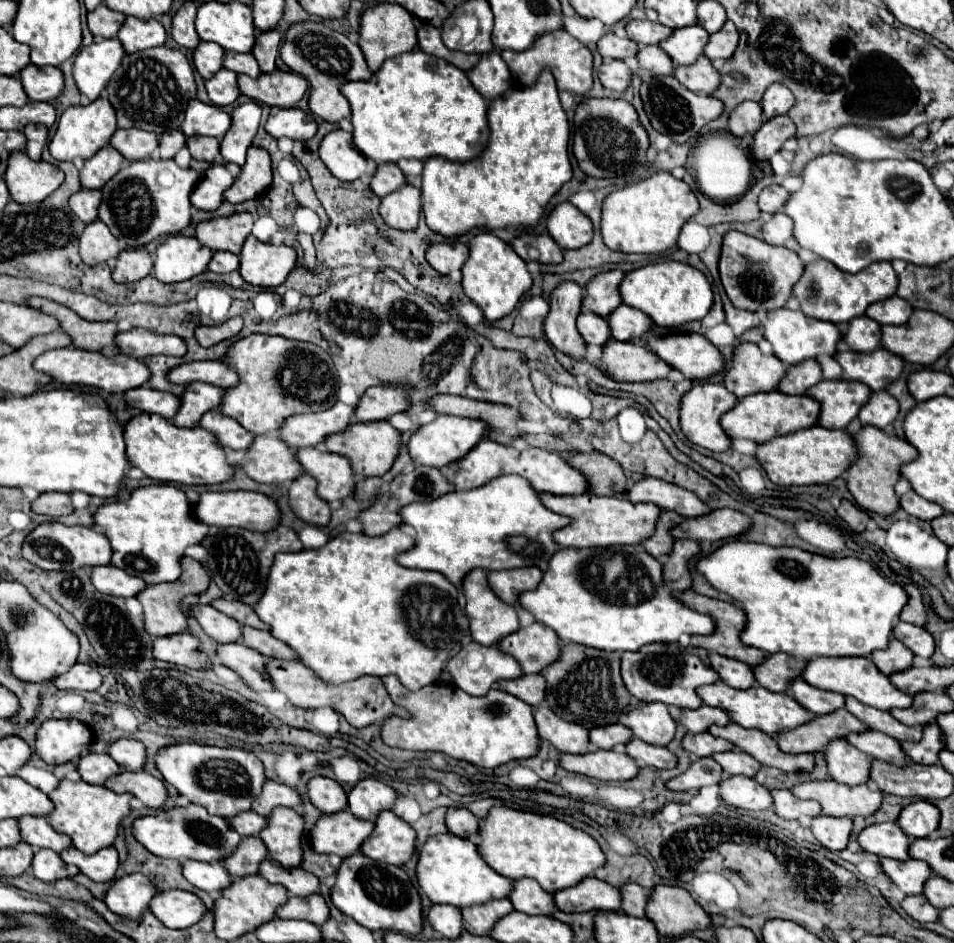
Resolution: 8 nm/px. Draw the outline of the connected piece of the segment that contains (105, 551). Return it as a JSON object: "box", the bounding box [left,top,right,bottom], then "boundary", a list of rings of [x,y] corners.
{"box":[23,521,111,571],"boundary":[[[47,521],[27,533],[23,541],[23,559],[45,569],[45,571],[73,571],[77,567],[107,565],[111,561],[111,545],[105,535],[93,527],[67,527],[57,521]]]}

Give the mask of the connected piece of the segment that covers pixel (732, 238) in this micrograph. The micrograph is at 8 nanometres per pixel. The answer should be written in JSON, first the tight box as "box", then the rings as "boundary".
{"box":[719,231,803,313],"boundary":[[[729,231],[723,237],[723,251],[719,259],[721,283],[733,305],[739,309],[749,309],[751,313],[769,313],[785,307],[787,299],[793,295],[793,283],[801,279],[803,271],[803,261],[787,247],[767,245],[765,241],[741,231]]]}

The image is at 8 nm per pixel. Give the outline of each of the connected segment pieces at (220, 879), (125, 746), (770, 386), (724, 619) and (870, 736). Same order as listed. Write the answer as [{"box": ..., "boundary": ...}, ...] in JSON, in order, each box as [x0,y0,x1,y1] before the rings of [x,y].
[{"box":[183,861,233,893],"boundary":[[[185,861],[183,863],[183,875],[187,877],[189,883],[193,883],[199,889],[209,891],[209,893],[227,889],[231,885],[231,879],[233,879],[229,875],[229,871],[225,871],[221,861],[209,861],[209,863]]]},{"box":[111,739,147,771],"boundary":[[[119,739],[111,743],[111,757],[125,771],[143,771],[147,761],[147,751],[141,741],[135,739]]]},{"box":[725,343,787,399],"boundary":[[[743,343],[735,349],[731,369],[725,371],[725,387],[739,399],[753,393],[775,391],[787,367],[781,359],[761,353],[753,343]]]},{"box":[675,589,765,665],"boundary":[[[687,589],[685,593],[677,593],[675,599],[679,599],[683,605],[691,607],[693,611],[699,611],[699,613],[705,613],[705,615],[711,615],[715,619],[715,631],[711,635],[693,635],[691,637],[691,643],[695,647],[703,647],[707,649],[709,653],[719,653],[719,655],[725,655],[725,657],[731,657],[731,659],[737,659],[737,661],[743,661],[747,665],[757,665],[765,659],[765,651],[761,649],[753,649],[753,647],[745,647],[745,643],[741,643],[739,639],[739,633],[745,625],[745,611],[741,607],[735,607],[733,603],[727,603],[727,601],[719,601],[719,599],[711,599],[711,597],[705,597],[705,595],[699,595],[695,593],[693,589]]]},{"box":[845,729,909,765],"boundary":[[[869,729],[865,733],[849,733],[845,741],[849,741],[853,747],[861,749],[873,759],[881,759],[893,765],[905,765],[909,761],[901,751],[899,743],[893,741],[893,737],[885,737],[885,733],[877,733]]]}]

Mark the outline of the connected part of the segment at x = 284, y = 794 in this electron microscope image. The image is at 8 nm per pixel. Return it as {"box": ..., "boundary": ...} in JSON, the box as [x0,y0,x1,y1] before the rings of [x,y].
{"box":[253,781,303,817],"boundary":[[[265,781],[263,793],[253,801],[253,811],[263,817],[269,817],[269,813],[273,813],[275,807],[299,809],[301,805],[303,805],[303,797],[299,795],[297,789],[293,789],[285,783]]]}

